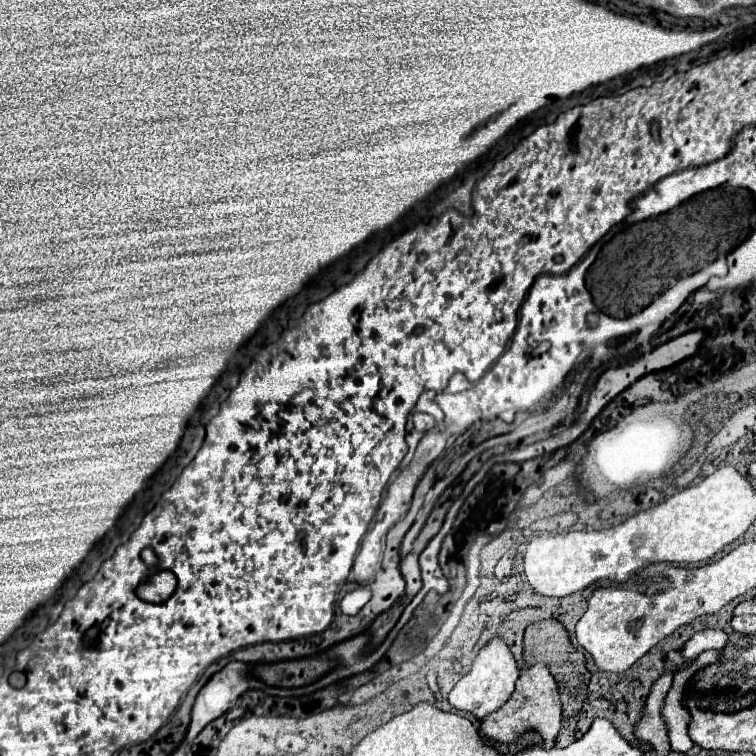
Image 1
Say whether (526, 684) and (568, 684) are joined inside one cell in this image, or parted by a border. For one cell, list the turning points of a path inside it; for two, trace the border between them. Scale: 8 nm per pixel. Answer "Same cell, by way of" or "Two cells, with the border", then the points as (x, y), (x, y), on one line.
Two cells, with the border (526, 667), (543, 662), (557, 682), (562, 705), (562, 727), (557, 735), (554, 746)

